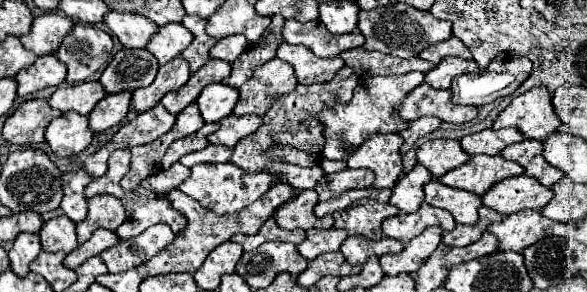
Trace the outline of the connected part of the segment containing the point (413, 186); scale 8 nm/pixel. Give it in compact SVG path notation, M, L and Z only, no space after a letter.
M416 164L416 168L412 172L408 172L406 176L402 176L396 186L392 188L392 198L390 204L400 208L402 212L414 212L420 208L422 200L424 200L424 192L422 186L430 180L430 172L422 166Z

